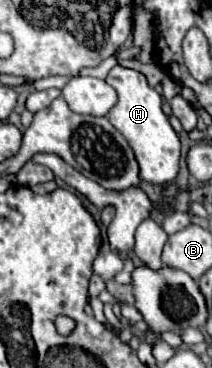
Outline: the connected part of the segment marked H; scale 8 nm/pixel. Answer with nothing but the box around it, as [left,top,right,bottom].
[106,65,180,185]

